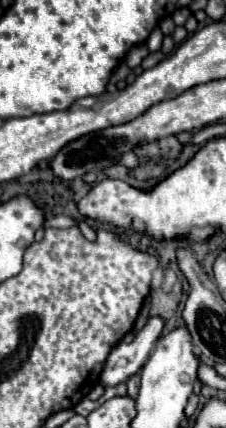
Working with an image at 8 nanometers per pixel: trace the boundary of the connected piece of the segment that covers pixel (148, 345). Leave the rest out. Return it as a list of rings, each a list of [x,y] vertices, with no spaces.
[[[151,317],[131,343],[121,343],[121,347],[115,345],[105,361],[101,385],[115,387],[119,383],[127,383],[135,373],[139,373],[159,339],[163,325],[163,319]]]

